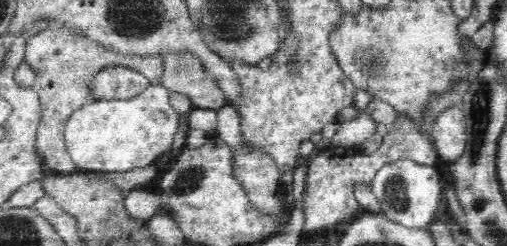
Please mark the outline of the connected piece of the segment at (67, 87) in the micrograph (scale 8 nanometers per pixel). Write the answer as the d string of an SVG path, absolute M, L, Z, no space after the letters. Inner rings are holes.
M45 29L33 35L31 39L27 39L25 45L24 62L30 65L35 72L36 82L32 86L38 94L40 94L41 109L43 109L43 117L40 121L37 132L37 150L40 151L41 157L44 158L46 169L50 173L57 174L75 174L83 172L83 174L91 174L91 172L81 171L75 167L71 156L67 152L64 141L64 126L69 116L73 112L81 109L88 101L93 101L91 86L93 80L100 75L100 72L109 68L127 68L133 69L134 72L141 73L153 85L161 85L164 80L165 65L162 56L123 56L117 55L117 52L111 52L109 49L102 47L99 43L91 41L89 37L82 37L77 32L68 34L63 29Z

